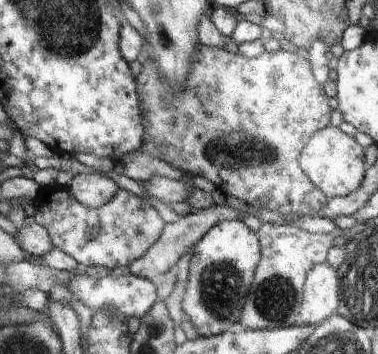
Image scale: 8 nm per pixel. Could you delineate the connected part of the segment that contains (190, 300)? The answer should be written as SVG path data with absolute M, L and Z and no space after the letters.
M243 218L221 221L211 227L194 245L190 256L187 288L182 298L185 320L193 324L198 337L213 337L228 332L242 317L246 297L250 293L258 264L261 263L262 247L258 235L243 222Z

